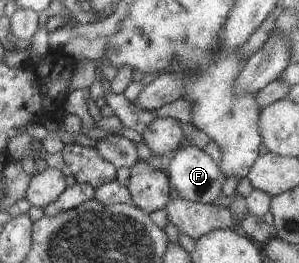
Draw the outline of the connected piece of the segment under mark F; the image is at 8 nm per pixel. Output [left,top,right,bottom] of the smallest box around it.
[165,143,226,204]

